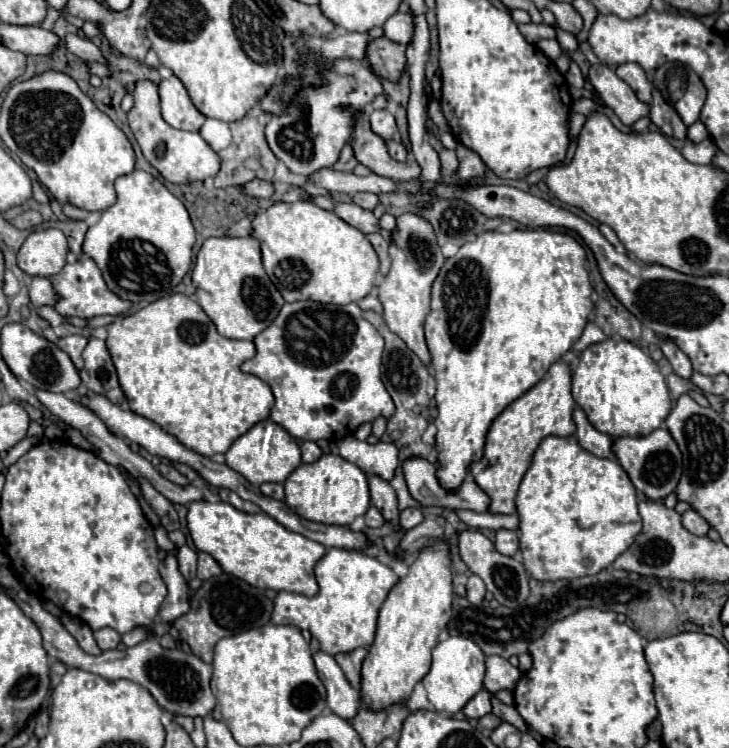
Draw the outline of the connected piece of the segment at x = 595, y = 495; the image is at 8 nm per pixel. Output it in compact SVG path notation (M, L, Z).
M545 437L537 447L533 461L521 481L515 497L519 515L519 549L523 553L525 571L537 581L575 579L595 575L611 565L641 531L637 513L637 497L631 479L613 459L599 459L581 449L575 437Z

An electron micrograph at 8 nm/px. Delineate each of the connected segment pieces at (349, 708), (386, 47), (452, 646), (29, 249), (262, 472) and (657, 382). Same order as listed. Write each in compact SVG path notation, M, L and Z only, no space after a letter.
M317 651L313 659L315 659L319 679L327 689L327 707L331 709L331 713L339 715L341 719L351 719L357 707L361 705L359 691L349 685L341 667L333 657L329 657L323 651Z
M387 37L373 39L367 47L371 71L381 79L387 79L391 83L399 83L401 75L407 71L405 49L407 49L407 45L393 43Z
M447 637L433 649L433 663L429 673L423 677L423 685L429 701L439 713L455 715L465 707L465 703L483 687L485 675L485 655L483 651L465 637Z
M59 229L33 231L17 253L17 265L27 275L49 277L61 271L67 257L67 239Z
M265 419L261 423L257 423L255 427L251 427L245 435L241 435L225 453L227 457L227 465L241 473L251 485L261 485L261 483L283 483L289 473L301 465L301 449L297 445L297 441L277 423L273 423L271 419Z
M605 339L601 343L589 345L581 355L579 355L579 365L573 371L573 399L575 403L585 411L589 423L611 437L645 437L657 427L663 425L665 417L671 411L671 397L669 389L665 383L665 377L661 375L657 363L637 345L629 341L615 341L615 339Z

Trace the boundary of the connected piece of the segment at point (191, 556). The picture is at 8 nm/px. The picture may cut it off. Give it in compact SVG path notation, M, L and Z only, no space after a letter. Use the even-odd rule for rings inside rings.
M183 545L183 547L179 549L177 559L179 559L179 569L181 569L183 577L185 577L187 581L193 579L193 577L195 577L195 567L197 567L197 551L193 551L191 547Z

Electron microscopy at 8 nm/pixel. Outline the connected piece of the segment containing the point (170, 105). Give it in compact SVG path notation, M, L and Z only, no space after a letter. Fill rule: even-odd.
M173 75L169 79L163 79L159 83L159 95L161 95L161 111L163 119L175 127L185 131L199 131L205 115L193 105L185 85Z

